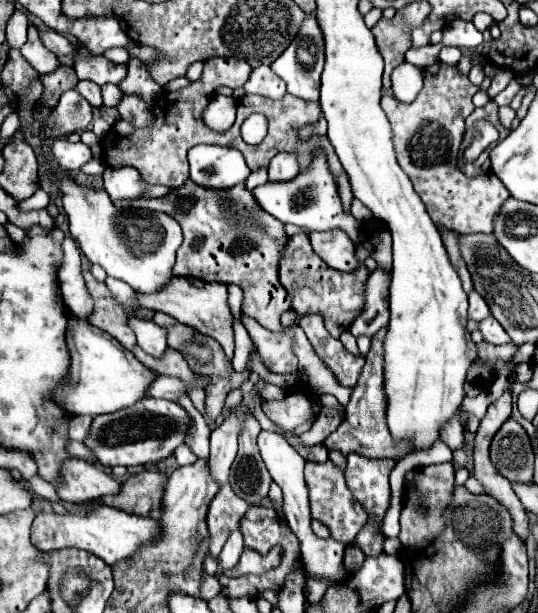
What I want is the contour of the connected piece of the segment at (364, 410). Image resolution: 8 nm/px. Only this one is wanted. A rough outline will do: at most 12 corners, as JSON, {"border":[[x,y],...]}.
{"border":[[383,339],[371,349],[345,407],[323,441],[329,451],[401,459],[409,443],[385,425]]}

